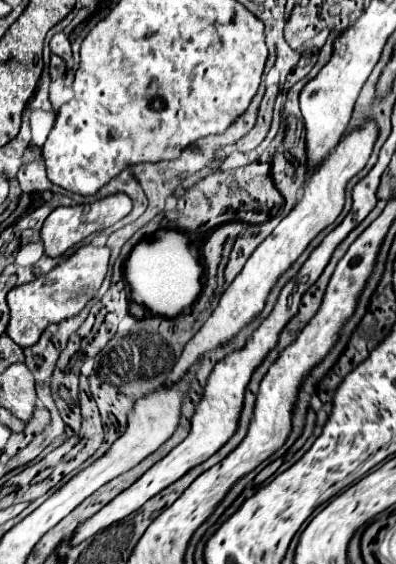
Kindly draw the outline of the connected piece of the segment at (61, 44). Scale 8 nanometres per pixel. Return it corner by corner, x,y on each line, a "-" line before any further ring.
57,33
53,39
51,39
51,51
59,57
63,57
65,61
71,59
71,45
69,45
69,39
65,37
65,33

